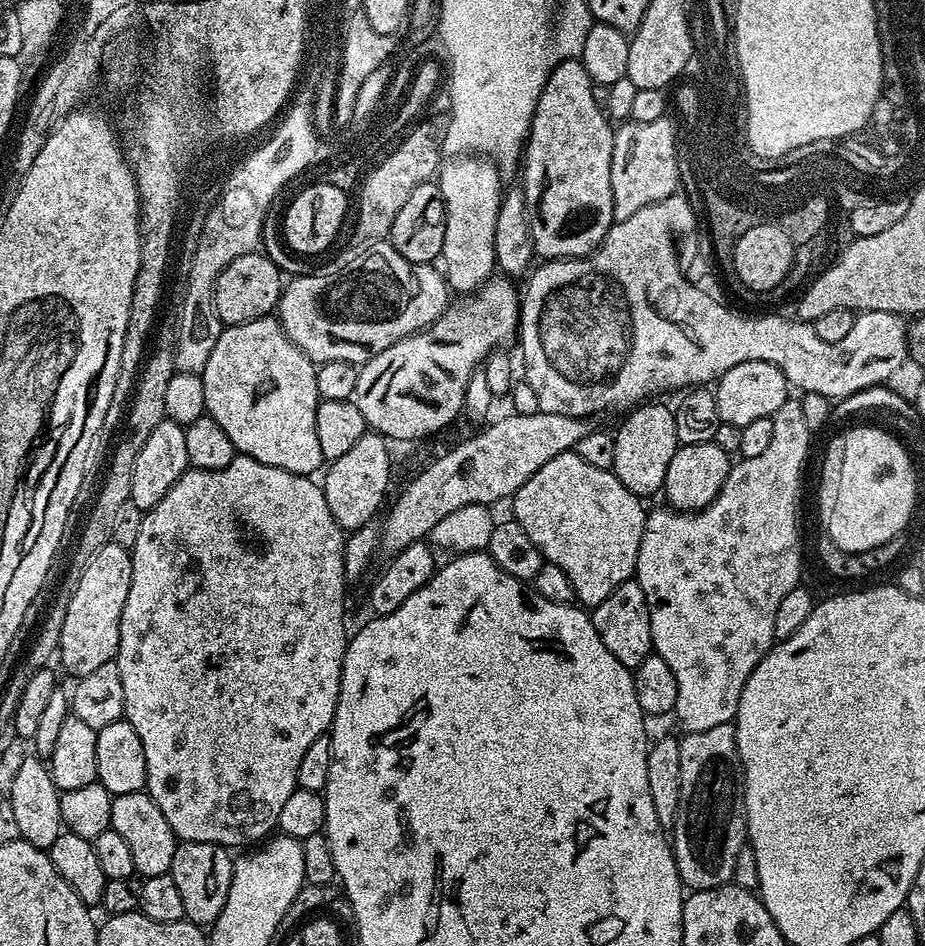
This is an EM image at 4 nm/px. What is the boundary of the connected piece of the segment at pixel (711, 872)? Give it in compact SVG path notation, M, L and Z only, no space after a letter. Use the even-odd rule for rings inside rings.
M735 723L689 732L680 740L682 750L682 794L676 821L670 829L670 843L676 857L676 873L688 890L710 890L731 881L738 850L746 846L748 823L744 817L744 768L736 745Z

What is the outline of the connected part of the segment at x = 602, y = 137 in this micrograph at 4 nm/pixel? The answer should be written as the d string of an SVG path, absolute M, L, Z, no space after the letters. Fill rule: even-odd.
M579 58L562 61L548 75L528 130L522 153L522 187L528 207L532 247L535 255L544 260L575 260L577 256L588 256L603 244L614 223L614 186L610 184L610 164L614 158L616 134L613 121L606 115L605 109L594 102L592 85L590 74L586 74Z

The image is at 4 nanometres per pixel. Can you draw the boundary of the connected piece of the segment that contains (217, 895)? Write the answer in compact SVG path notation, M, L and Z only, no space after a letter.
M185 840L175 845L170 874L178 885L185 917L192 923L210 926L218 914L222 914L222 906L226 906L226 894L230 894L233 863L229 849L223 848L221 844Z

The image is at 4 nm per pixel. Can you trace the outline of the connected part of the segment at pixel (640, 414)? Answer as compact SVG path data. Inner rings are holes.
M644 402L639 406L633 407L627 413L628 417L620 424L620 429L615 429L614 435L614 466L611 471L622 482L622 486L626 486L626 490L630 490L635 496L641 498L649 498L661 491L664 487L664 479L666 478L666 466L670 466L670 458L674 458L677 448L680 447L680 439L674 430L674 411L664 404L652 404L656 402Z

